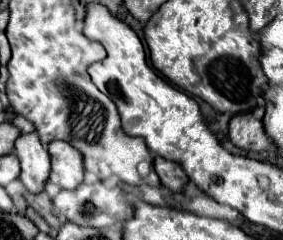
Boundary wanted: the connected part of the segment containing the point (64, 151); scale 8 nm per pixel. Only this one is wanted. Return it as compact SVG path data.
M51 141L47 151L51 155L51 175L47 183L55 183L61 189L75 189L83 183L83 159L75 147L65 141Z

